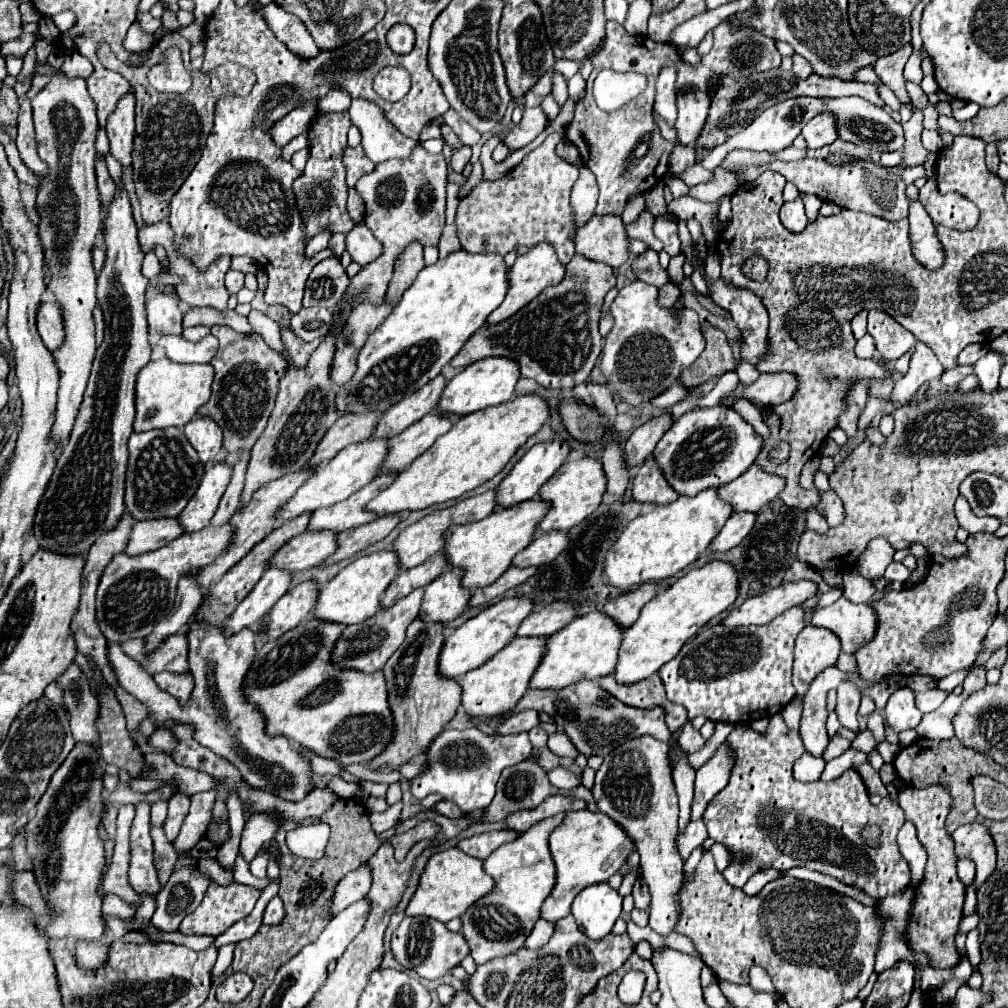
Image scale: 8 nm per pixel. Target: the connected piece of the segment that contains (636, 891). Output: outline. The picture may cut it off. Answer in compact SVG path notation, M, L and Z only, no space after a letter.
M636 879L634 889L632 889L632 897L634 897L634 905L638 909L648 909L650 893L648 893L648 887L644 887L644 881L642 879Z

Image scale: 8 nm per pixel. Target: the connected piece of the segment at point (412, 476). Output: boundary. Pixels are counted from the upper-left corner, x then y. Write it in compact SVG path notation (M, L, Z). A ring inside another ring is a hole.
M536 393L516 395L512 401L502 403L500 407L488 407L488 411L462 415L448 433L438 437L436 443L418 459L414 459L390 487L374 497L368 503L368 509L382 517L388 513L402 513L406 509L416 511L458 499L466 491L484 485L496 473L500 473L510 457L518 451L518 447L522 447L534 433L538 433L548 417L550 405Z

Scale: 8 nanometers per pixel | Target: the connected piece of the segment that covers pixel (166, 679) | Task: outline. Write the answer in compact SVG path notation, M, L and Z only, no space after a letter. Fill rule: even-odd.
M156 673L154 681L162 691L168 691L170 695L178 697L182 703L188 701L194 687L192 673Z

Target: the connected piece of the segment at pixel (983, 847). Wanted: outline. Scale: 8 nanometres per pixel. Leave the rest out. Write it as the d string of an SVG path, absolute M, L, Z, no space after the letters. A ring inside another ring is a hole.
M980 823L962 825L952 833L952 839L956 845L956 855L968 857L976 863L974 885L980 887L996 867L996 847L988 829Z

